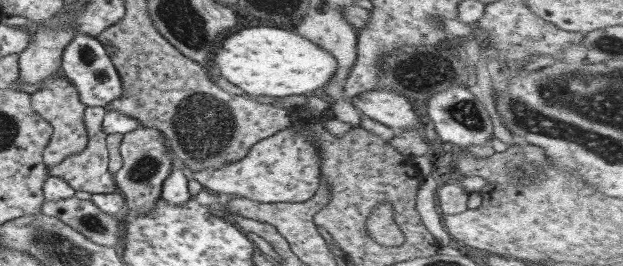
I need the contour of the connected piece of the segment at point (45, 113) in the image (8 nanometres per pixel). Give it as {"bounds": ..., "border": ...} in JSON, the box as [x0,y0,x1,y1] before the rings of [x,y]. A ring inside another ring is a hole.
{"bounds":[30,73,87,166],"border":[[[61,73],[48,75],[39,82],[40,89],[30,93],[31,107],[52,128],[51,137],[42,151],[42,162],[47,166],[57,165],[72,153],[79,153],[87,145],[87,131],[83,127],[85,105],[78,98],[74,86]]]}

